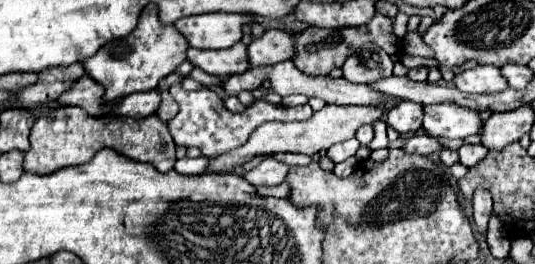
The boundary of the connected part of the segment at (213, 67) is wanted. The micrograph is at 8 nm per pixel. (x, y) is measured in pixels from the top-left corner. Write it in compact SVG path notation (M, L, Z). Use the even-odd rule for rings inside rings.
M235 43L229 49L219 51L203 51L203 49L189 49L187 59L211 75L235 75L249 69L247 45Z

